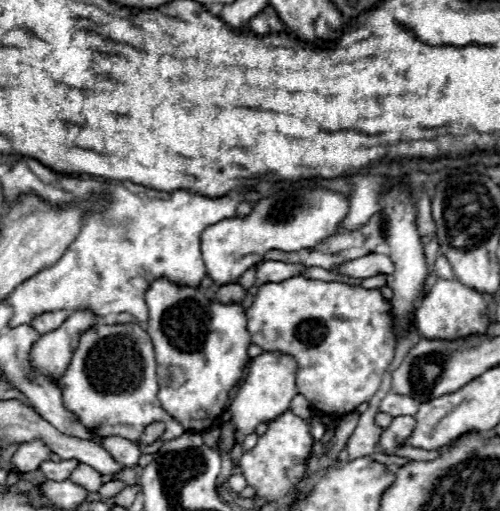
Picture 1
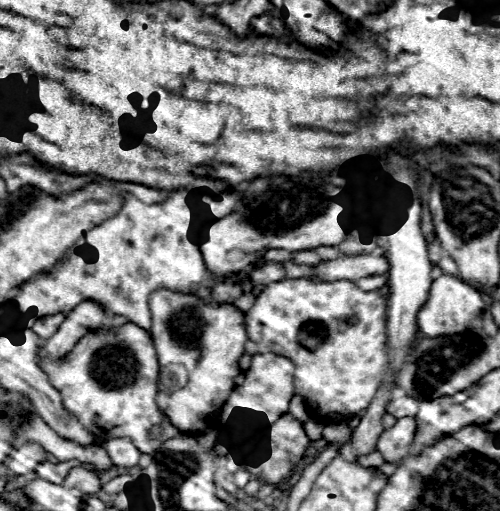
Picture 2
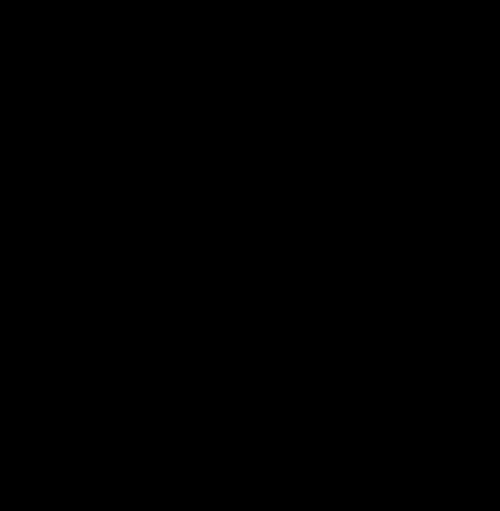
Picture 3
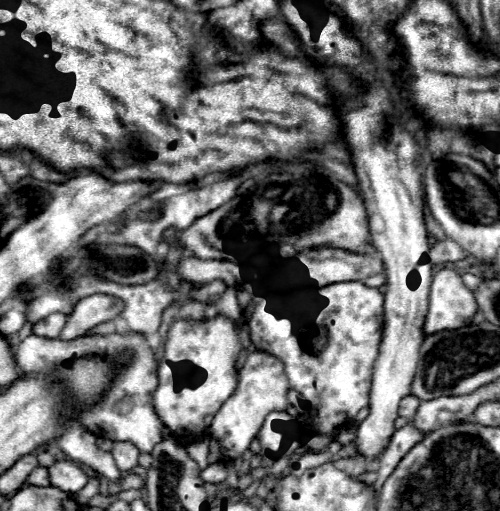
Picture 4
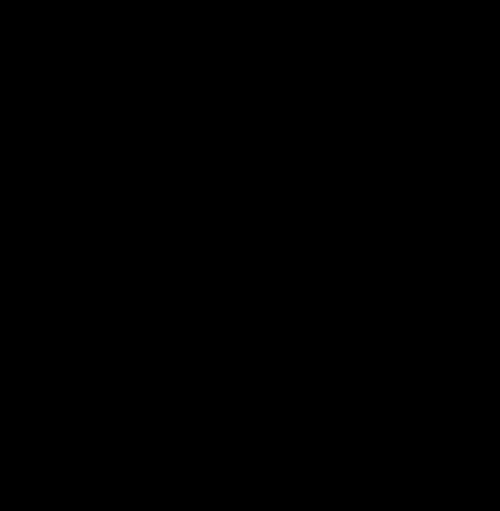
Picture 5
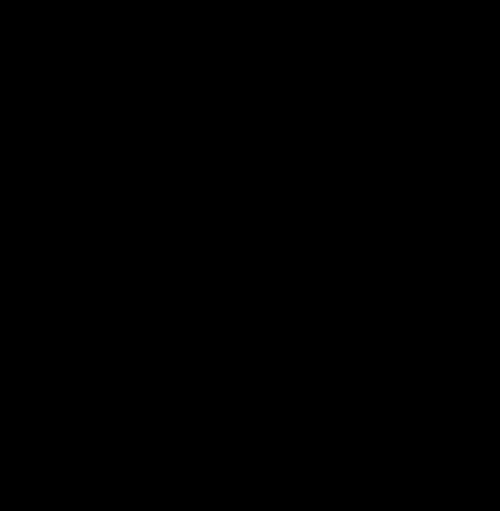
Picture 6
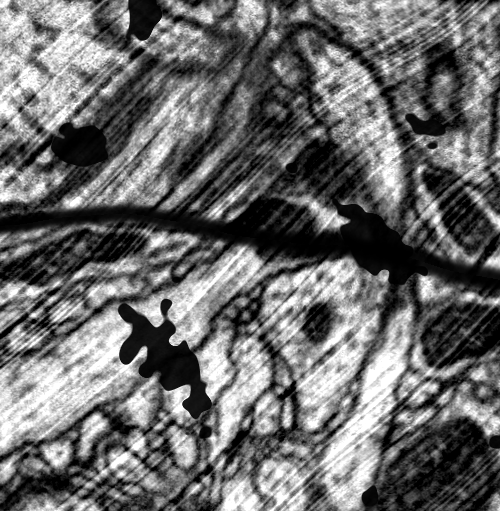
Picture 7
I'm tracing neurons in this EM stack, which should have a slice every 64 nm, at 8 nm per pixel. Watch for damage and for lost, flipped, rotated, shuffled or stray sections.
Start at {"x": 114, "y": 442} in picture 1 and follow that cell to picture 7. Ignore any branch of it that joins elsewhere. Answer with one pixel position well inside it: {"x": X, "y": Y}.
{"x": 136, "y": 441}

